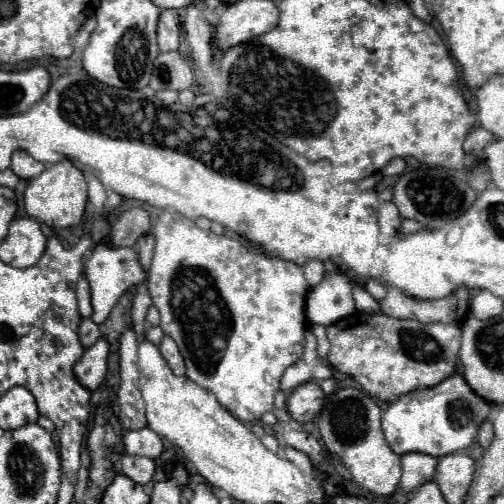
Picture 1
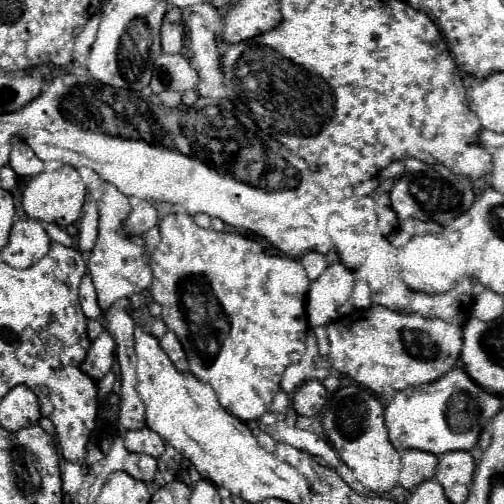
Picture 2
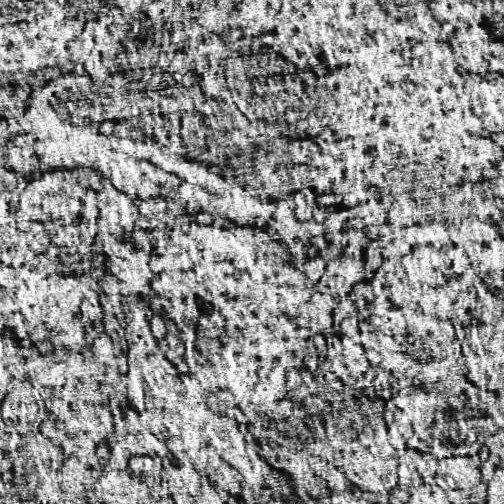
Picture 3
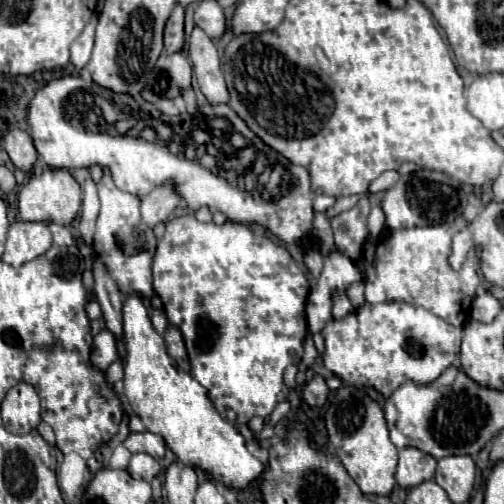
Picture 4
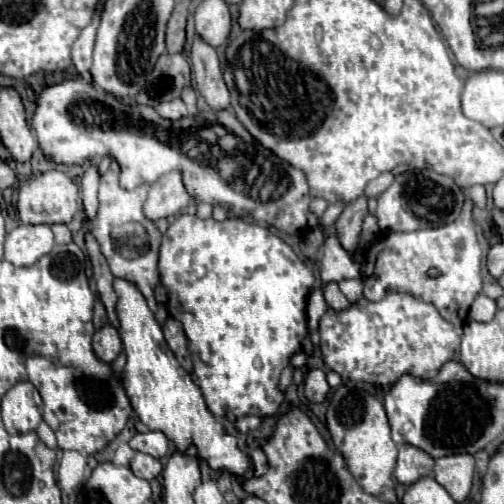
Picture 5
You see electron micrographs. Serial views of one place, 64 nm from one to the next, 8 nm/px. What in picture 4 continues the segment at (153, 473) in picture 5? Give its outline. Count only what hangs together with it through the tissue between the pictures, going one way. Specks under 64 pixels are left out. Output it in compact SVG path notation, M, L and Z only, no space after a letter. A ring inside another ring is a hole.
M134 454L128 464L128 472L134 478L142 478L146 482L152 482L152 478L160 472L160 464L150 454Z

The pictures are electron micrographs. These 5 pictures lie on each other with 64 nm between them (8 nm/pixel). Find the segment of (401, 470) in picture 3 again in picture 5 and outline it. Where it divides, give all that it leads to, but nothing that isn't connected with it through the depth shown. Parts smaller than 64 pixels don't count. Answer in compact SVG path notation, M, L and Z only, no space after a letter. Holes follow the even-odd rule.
M410 444L398 446L398 462L394 476L400 484L404 486L414 484L416 480L420 480L420 476L428 476L432 468L434 468L434 458L424 450Z

